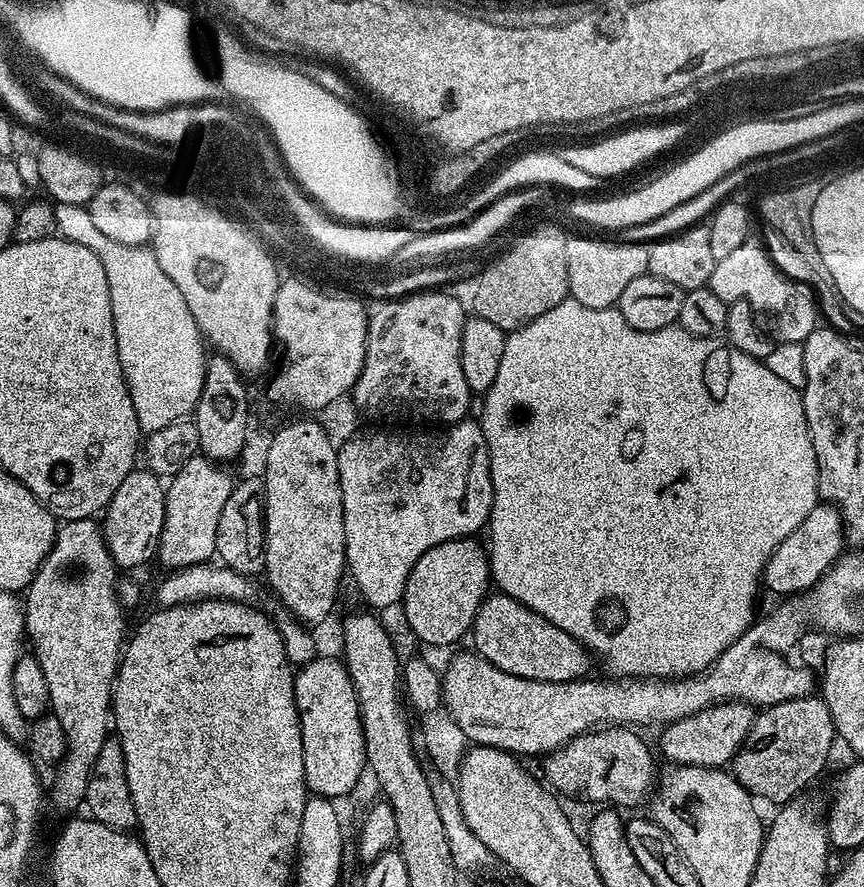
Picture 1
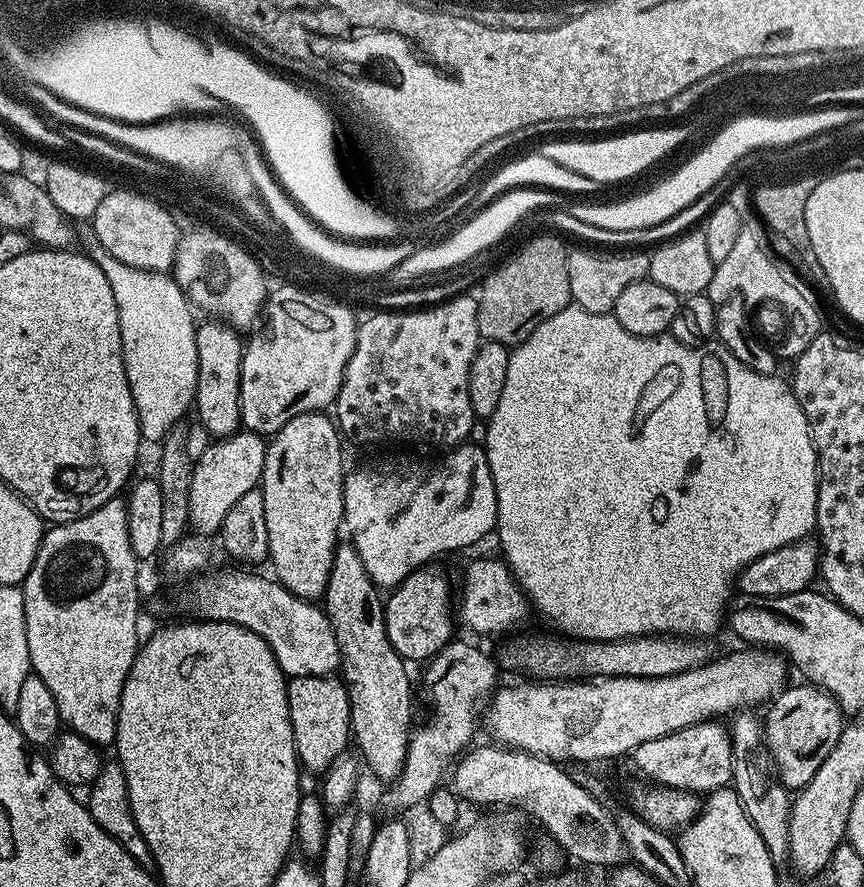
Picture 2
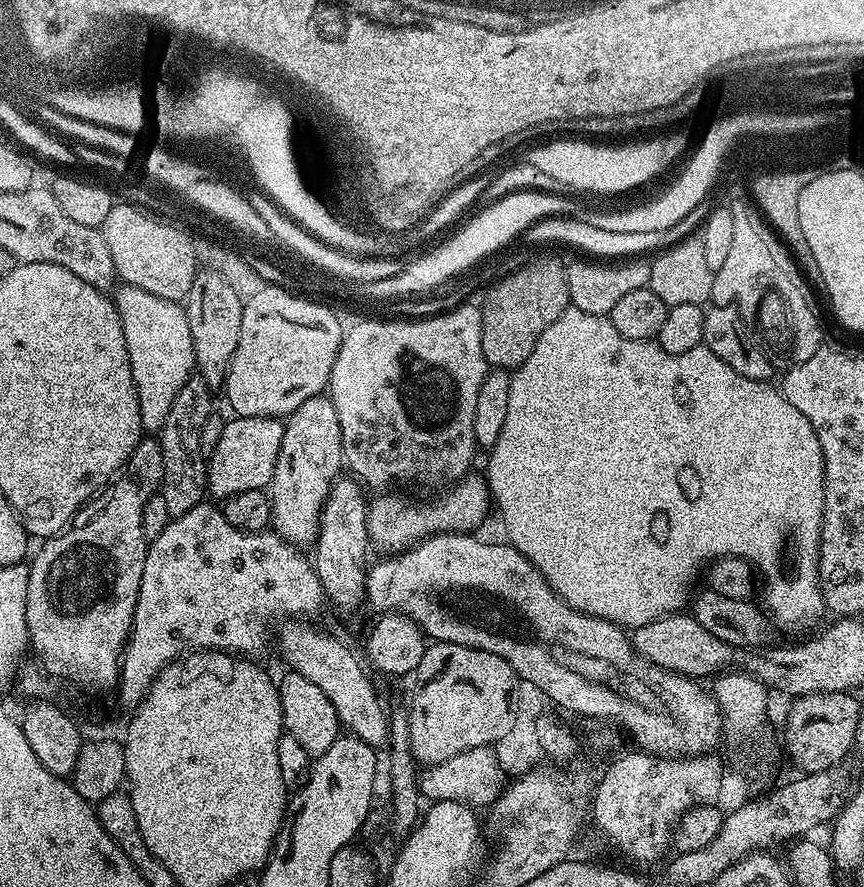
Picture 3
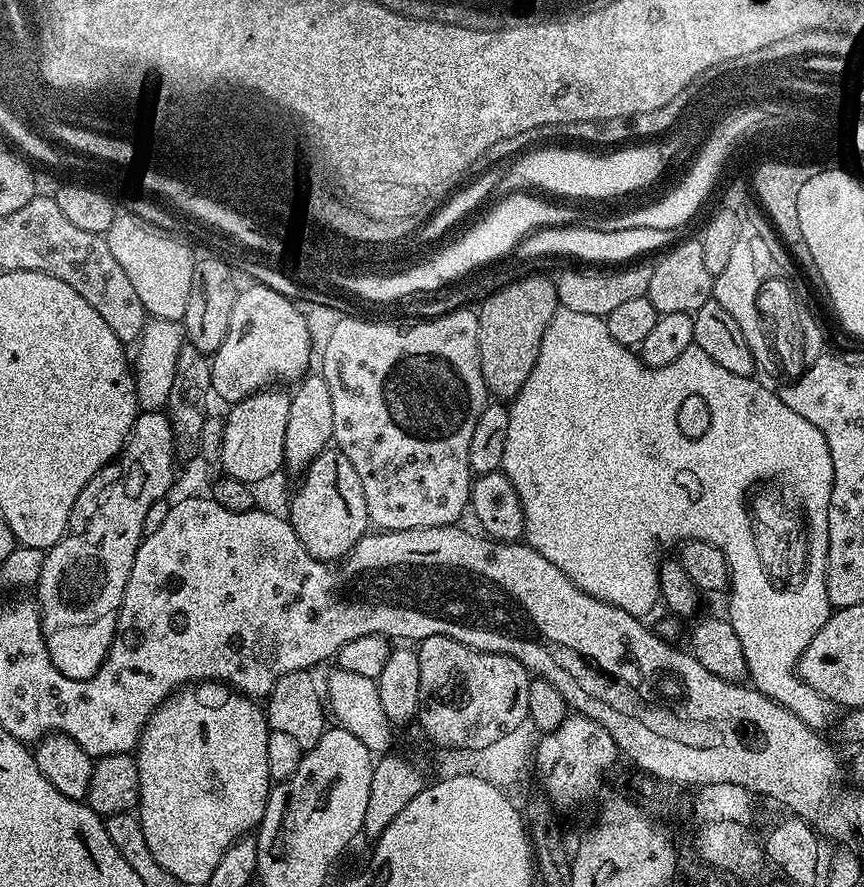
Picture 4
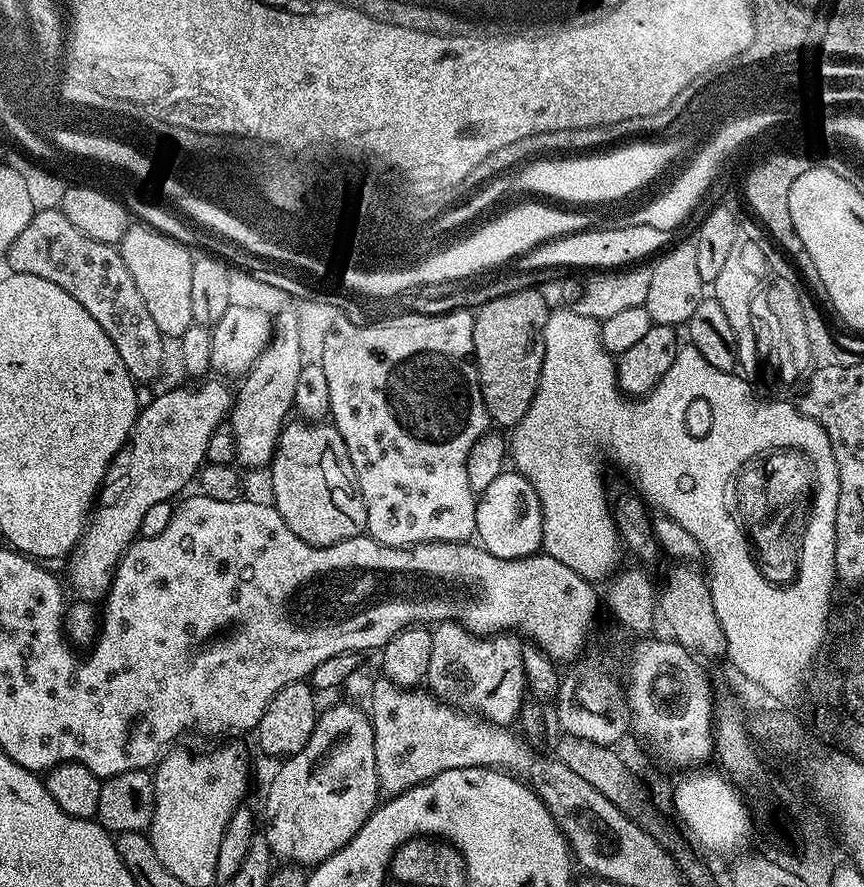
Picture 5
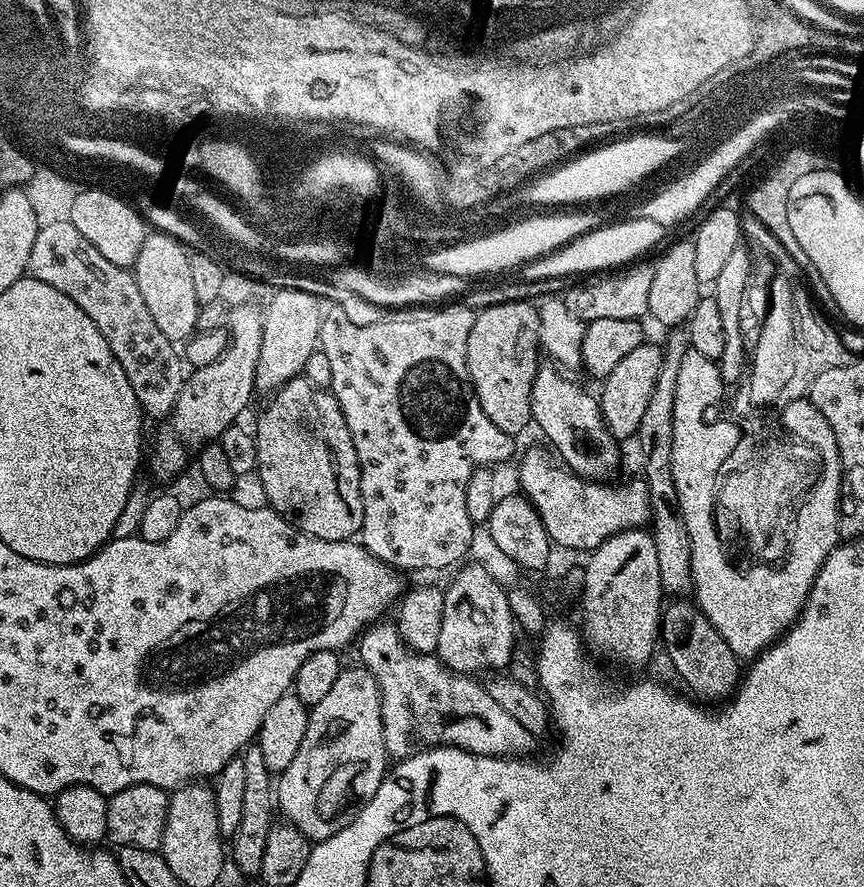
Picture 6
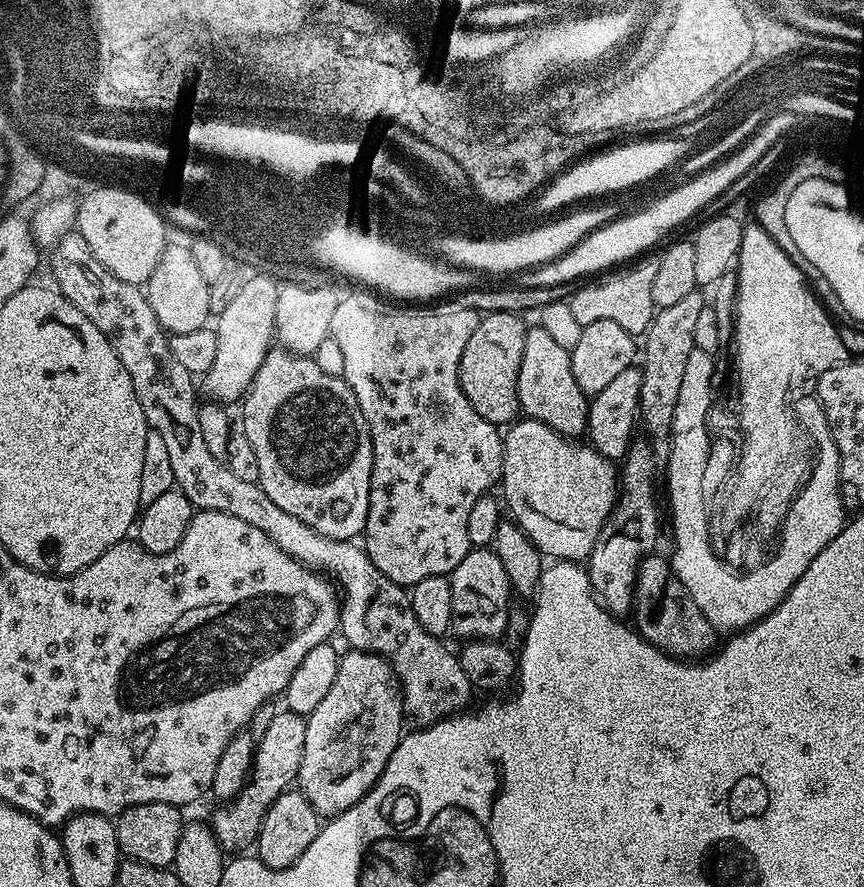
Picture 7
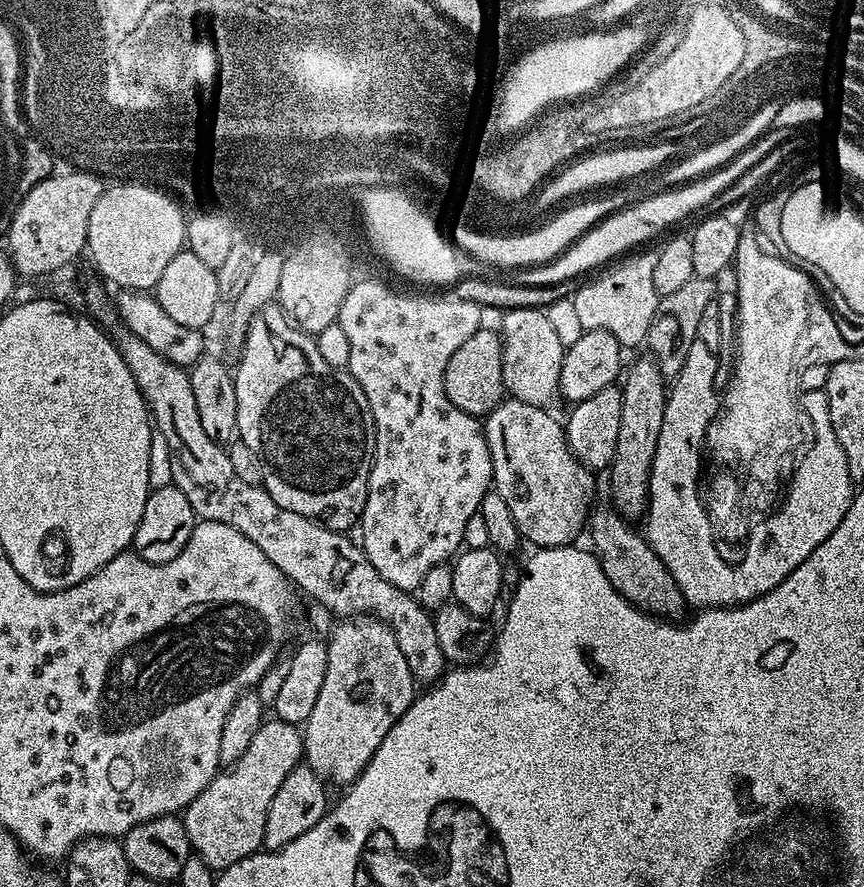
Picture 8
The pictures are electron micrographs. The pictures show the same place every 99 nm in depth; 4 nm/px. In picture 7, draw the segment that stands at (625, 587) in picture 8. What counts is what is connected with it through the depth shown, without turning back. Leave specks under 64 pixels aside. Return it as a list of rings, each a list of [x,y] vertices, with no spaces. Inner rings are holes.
[[[660,554],[648,556],[640,564],[636,579],[636,592],[632,596],[632,612],[634,617],[636,616],[636,621],[634,621],[636,631],[654,647],[662,649],[665,656],[704,658],[717,647],[718,629],[708,621],[706,614],[702,614],[702,610],[698,610],[698,602],[694,602],[694,598],[690,598],[688,588],[682,586],[682,582],[676,577],[676,571],[672,569],[671,563],[665,557],[663,560]]]

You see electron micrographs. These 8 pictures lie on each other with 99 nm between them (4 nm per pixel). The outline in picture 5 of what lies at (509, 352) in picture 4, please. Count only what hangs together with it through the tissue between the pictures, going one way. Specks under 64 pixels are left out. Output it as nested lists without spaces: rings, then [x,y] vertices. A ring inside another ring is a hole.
[[[534,288],[518,290],[514,294],[506,294],[502,298],[487,300],[481,308],[475,309],[472,354],[476,373],[480,379],[482,402],[488,411],[489,421],[501,429],[515,428],[518,422],[522,422],[522,418],[526,418],[526,410],[530,410],[530,402],[534,402],[534,394],[538,390],[538,382],[542,374],[543,335],[549,311],[546,298],[542,298],[540,291]]]

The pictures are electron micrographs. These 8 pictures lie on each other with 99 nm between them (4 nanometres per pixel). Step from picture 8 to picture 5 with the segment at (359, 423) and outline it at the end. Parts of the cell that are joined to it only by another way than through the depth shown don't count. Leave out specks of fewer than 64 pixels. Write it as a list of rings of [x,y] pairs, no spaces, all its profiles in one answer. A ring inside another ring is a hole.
[[[296,418],[285,424],[280,431],[276,453],[272,455],[270,473],[272,472],[271,503],[278,514],[310,546],[334,546],[338,542],[346,542],[355,536],[363,536],[366,532],[366,506],[362,502],[362,494],[358,490],[358,478],[354,474],[354,462],[350,462],[350,454],[346,454],[346,442],[342,442],[342,434],[338,434],[336,425],[331,422],[305,422]]]

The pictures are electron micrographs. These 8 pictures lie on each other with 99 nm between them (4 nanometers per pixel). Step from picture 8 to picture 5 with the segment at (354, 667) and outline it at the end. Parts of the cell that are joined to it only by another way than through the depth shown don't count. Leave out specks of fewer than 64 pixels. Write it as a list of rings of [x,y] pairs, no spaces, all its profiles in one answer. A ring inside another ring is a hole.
[[[336,704],[333,708],[326,709],[325,712],[323,709],[316,717],[314,734],[310,734],[310,742],[306,742],[306,746],[302,746],[302,750],[298,750],[298,754],[287,757],[281,764],[284,765],[273,774],[272,781],[268,784],[268,797],[264,800],[264,816],[262,812],[262,835],[277,861],[301,866],[318,865],[326,858],[330,858],[339,848],[346,846],[350,842],[350,838],[354,838],[354,834],[358,834],[358,830],[362,830],[362,826],[370,818],[373,810],[378,807],[378,801],[381,799],[380,783],[374,766],[374,730],[369,713],[367,711],[359,712],[352,704]]]

